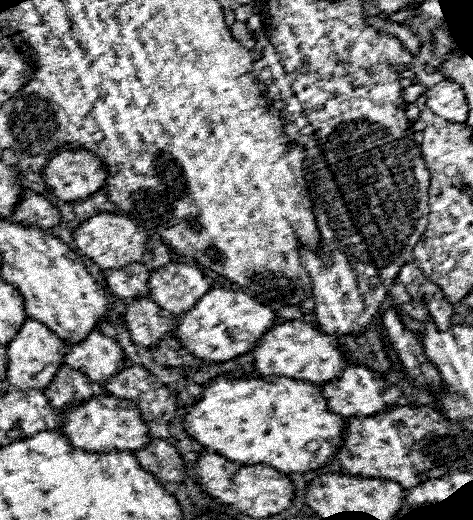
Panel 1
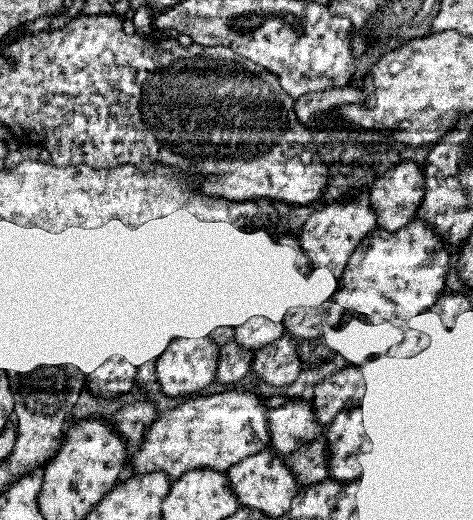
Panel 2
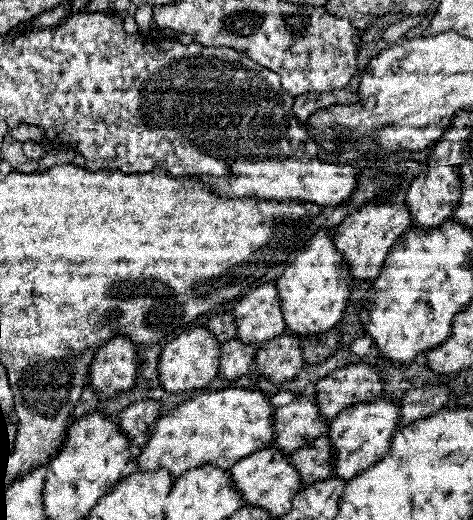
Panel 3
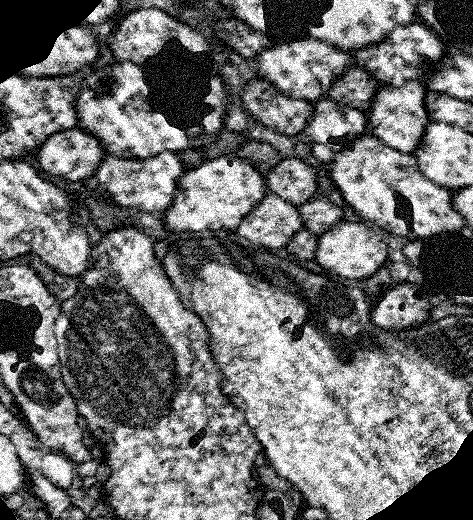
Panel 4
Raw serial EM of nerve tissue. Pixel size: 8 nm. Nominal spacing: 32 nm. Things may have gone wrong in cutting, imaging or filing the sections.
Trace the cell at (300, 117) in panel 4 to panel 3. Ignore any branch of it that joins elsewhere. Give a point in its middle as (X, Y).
(356, 384)

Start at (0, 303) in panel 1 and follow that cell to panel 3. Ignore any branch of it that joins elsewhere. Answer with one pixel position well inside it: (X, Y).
(203, 497)

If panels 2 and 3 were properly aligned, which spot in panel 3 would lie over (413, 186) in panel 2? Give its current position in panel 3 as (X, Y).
(446, 190)

